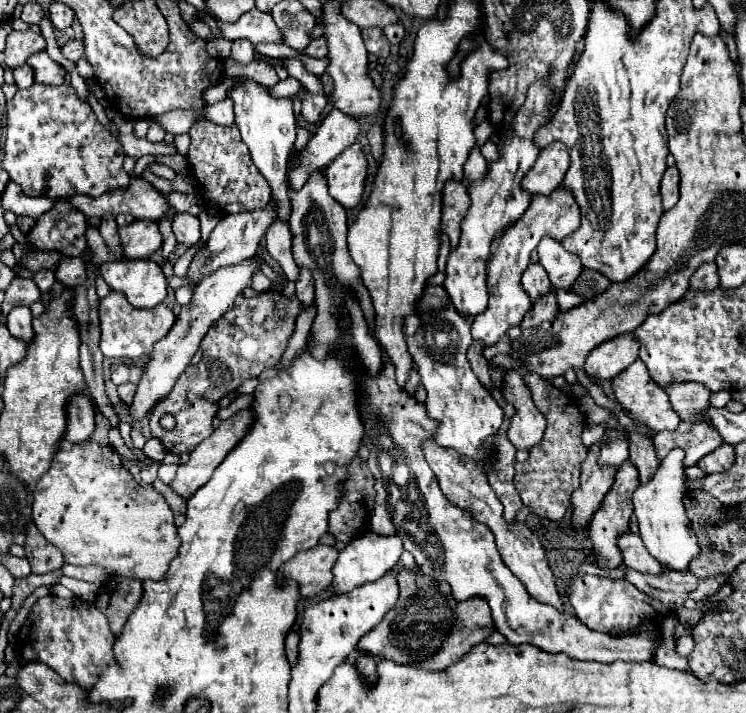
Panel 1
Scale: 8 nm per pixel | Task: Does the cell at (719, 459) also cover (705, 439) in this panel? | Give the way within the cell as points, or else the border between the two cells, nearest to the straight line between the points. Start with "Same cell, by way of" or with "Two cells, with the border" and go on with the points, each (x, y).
Two cells, with the border (697, 465), (698, 460), (701, 460), (704, 456), (707, 456), (708, 454), (710, 454), (710, 452), (713, 452), (716, 448), (719, 448), (723, 443)

